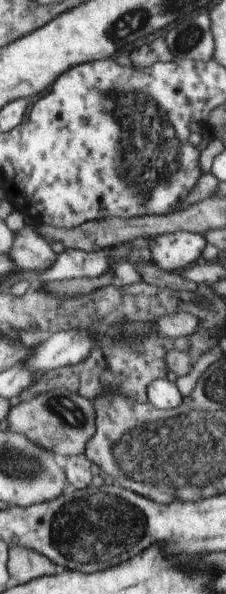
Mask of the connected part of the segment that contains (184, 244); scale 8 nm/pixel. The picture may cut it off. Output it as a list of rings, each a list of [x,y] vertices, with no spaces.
[[[179,231],[152,237],[149,250],[155,265],[164,272],[181,270],[193,264],[205,248],[205,238],[199,233]]]

